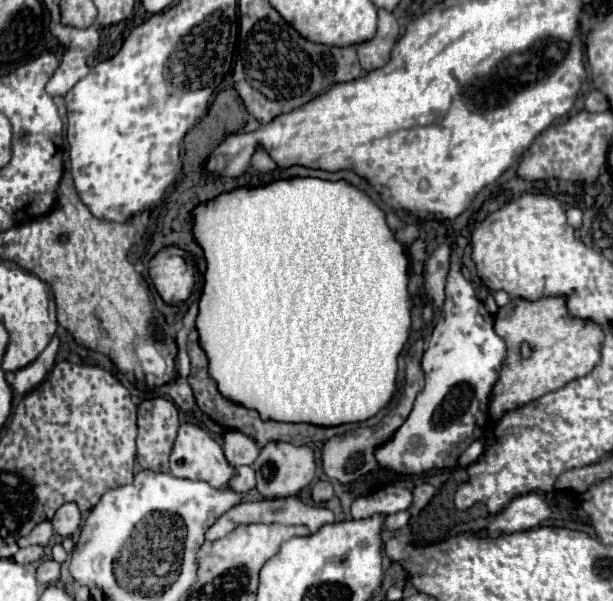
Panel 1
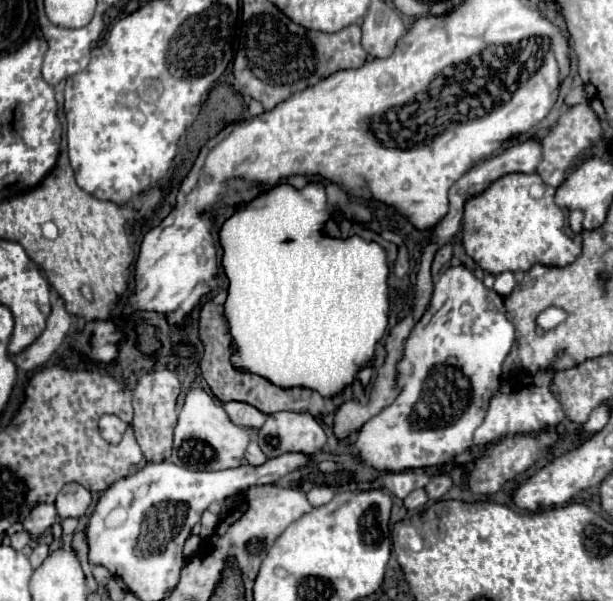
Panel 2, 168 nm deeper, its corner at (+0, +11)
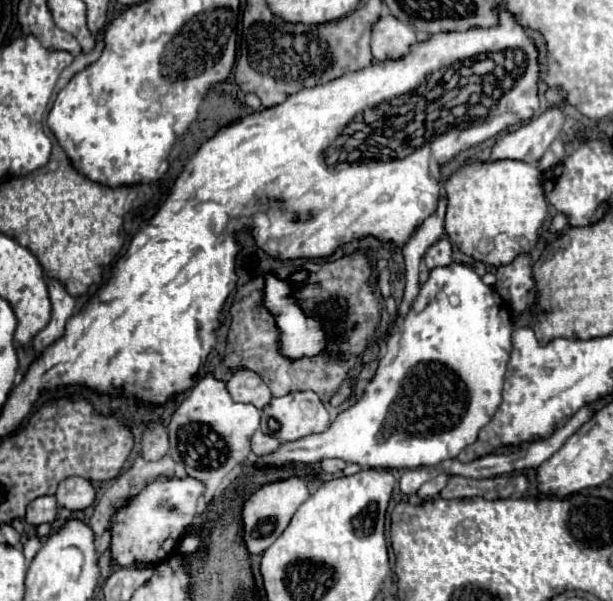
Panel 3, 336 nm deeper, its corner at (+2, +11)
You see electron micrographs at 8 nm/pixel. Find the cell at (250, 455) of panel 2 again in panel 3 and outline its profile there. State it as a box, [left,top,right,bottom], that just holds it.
[251,431,279,457]

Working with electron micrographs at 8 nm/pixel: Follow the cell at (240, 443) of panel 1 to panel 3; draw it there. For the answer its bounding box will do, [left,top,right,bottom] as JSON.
[227,371,271,409]

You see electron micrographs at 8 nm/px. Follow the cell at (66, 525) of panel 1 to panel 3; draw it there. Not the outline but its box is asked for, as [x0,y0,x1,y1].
[55,477,95,511]

